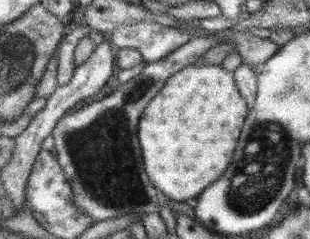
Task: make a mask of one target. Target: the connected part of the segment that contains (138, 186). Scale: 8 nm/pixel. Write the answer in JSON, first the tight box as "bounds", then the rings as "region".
{"bounds":[51,35,219,222],"region":[[[214,35],[208,37],[191,38],[173,50],[169,55],[165,55],[159,61],[146,62],[141,72],[137,73],[133,79],[127,83],[119,84],[116,89],[102,99],[90,104],[82,104],[81,108],[65,114],[61,119],[57,119],[55,127],[51,129],[54,149],[58,164],[61,166],[65,179],[71,185],[73,201],[79,211],[83,211],[91,222],[99,222],[108,218],[119,218],[128,213],[143,213],[142,205],[157,205],[157,195],[159,191],[151,185],[147,174],[144,172],[141,149],[138,141],[138,123],[141,118],[143,108],[153,99],[153,96],[161,89],[165,80],[175,73],[175,71],[198,62],[198,58],[211,47],[219,44],[219,38]]]}

